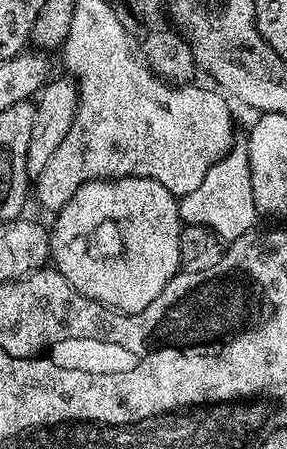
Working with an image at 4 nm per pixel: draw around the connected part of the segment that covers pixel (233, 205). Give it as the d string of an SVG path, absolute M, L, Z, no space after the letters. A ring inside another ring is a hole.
M233 148L227 156L218 160L210 172L206 172L202 184L194 192L179 199L180 221L184 226L205 226L222 240L231 240L248 233L257 225L258 211L254 204L254 188L250 184L248 152L244 148Z

